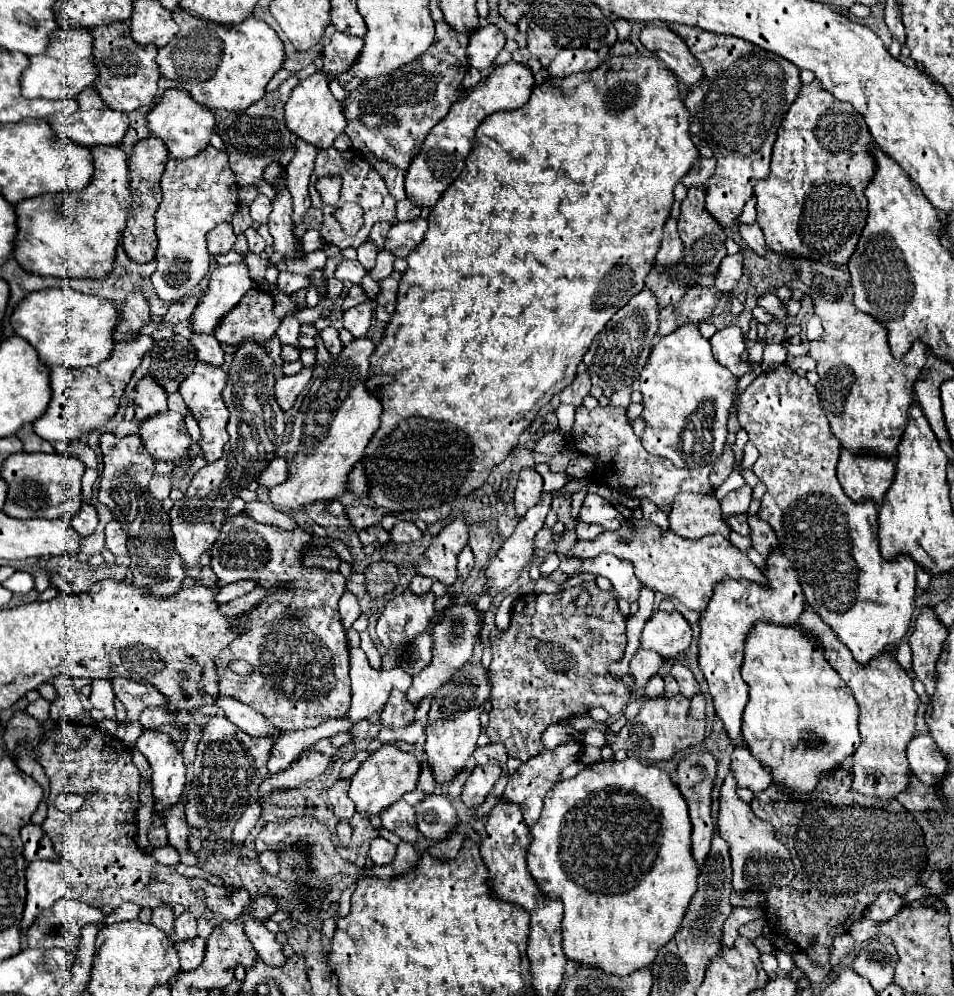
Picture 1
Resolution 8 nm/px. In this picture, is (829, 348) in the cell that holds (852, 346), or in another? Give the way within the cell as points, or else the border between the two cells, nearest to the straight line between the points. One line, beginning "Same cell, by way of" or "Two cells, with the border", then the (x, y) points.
Same cell, by way of (840, 348)

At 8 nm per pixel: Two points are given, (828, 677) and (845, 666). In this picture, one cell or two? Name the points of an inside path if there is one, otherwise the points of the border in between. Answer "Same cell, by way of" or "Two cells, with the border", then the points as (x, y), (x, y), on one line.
Two cells, with the border (798, 624), (805, 633), (815, 637), (823, 648), (827, 661), (853, 692), (853, 697), (859, 708), (858, 732), (860, 735), (860, 745), (853, 753)

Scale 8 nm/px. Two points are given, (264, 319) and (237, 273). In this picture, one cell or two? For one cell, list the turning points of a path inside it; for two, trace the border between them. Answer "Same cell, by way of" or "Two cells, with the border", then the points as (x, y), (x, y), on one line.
Two cells, with the border (219, 321), (220, 318), (224, 317), (224, 314), (228, 313), (228, 310), (234, 309), (235, 305), (238, 305), (241, 302), (241, 299), (253, 288)

